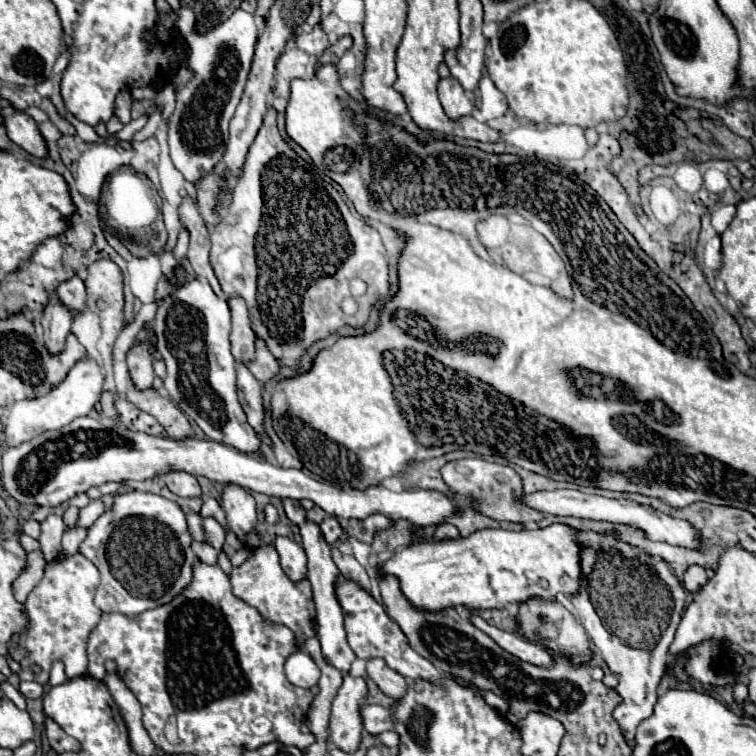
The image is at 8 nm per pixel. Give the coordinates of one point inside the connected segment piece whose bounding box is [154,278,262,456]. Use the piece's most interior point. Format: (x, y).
(192, 324)

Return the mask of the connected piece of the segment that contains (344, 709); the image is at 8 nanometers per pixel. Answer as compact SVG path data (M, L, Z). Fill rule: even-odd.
M344 676L344 684L340 686L330 716L330 742L344 752L356 752L362 738L362 718L360 706L364 704L366 682L364 678Z

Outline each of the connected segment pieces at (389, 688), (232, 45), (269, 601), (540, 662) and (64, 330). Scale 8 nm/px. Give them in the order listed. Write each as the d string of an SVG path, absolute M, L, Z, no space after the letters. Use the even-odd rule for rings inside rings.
M382 658L368 660L368 676L378 684L378 688L386 696L390 696L394 700L402 698L406 692L406 678L402 674L394 672Z
M182 8L178 16L180 18L174 26L178 32L188 32L184 38L188 44L186 64L194 76L184 86L174 86L176 110L168 122L168 146L174 166L188 182L196 184L222 160L226 152L228 124L236 112L250 74L258 32L252 14L244 10L236 10L228 20L206 34L194 32L194 12L190 8Z
M258 546L248 556L248 560L240 566L234 566L230 572L230 584L234 596L256 608L262 618L266 618L272 624L284 624L296 634L296 644L304 648L304 642L308 638L316 636L314 622L316 622L316 608L312 602L312 588L308 578L302 578L298 582L290 580L286 572L282 570L278 562L278 552L274 546Z
M466 610L468 612L468 618L472 620L474 626L478 626L480 630L484 630L500 648L504 648L506 652L518 656L520 660L524 662L530 662L530 664L536 664L536 666L552 666L552 658L548 656L546 650L538 648L536 644L512 634L512 632L504 632L504 630L498 630L494 626L490 626L488 622L484 622L482 618L474 616L474 612Z
M56 292L50 294L50 302L42 314L42 328L44 328L44 342L52 354L58 354L64 348L64 340L70 332L72 312L58 300Z

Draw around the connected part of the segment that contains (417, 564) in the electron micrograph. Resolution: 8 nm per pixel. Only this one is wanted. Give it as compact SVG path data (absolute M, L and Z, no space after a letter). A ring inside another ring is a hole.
M550 524L538 530L478 530L468 538L454 538L454 540L434 540L434 542L416 542L406 546L404 550L396 552L390 560L380 566L382 574L394 574L400 580L400 588L406 598L422 610L438 612L448 606L462 604L470 610L476 608L508 608L518 606L530 598L544 598L554 600L556 594L574 596L580 588L582 578L582 542L580 532L568 524Z

